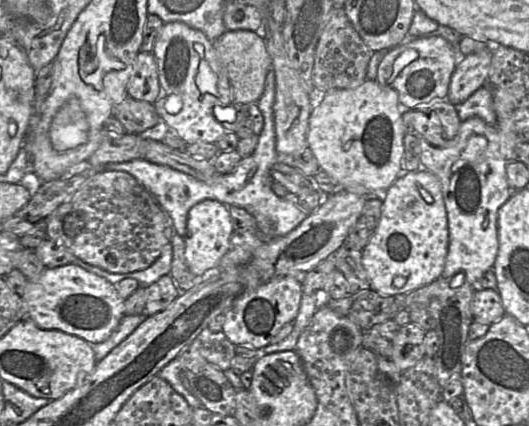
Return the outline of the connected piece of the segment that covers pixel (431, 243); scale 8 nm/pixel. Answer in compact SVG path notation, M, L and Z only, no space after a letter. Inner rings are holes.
M424 168L413 172L403 169L395 182L383 193L379 224L362 250L362 265L368 277L369 289L382 296L396 296L432 283L440 278L444 270L448 245L447 211L439 179Z

